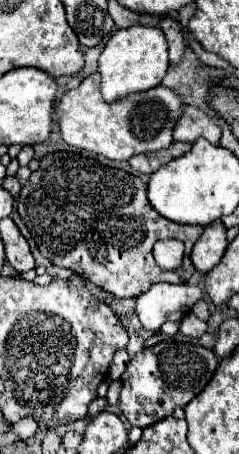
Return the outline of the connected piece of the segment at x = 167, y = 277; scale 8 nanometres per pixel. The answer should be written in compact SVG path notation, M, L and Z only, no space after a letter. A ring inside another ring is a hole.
M52 152L52 154L44 156L44 158L40 160L40 168L38 168L36 172L32 172L32 176L28 178L28 182L26 182L26 184L22 186L22 190L20 190L20 196L18 196L18 212L20 212L22 220L24 220L24 224L28 226L32 238L36 240L38 250L40 250L54 266L58 266L58 268L68 268L68 270L78 272L80 276L84 276L84 280L100 286L102 290L112 292L116 298L136 298L136 296L144 294L144 292L146 292L152 284L156 284L156 282L184 284L184 282L196 272L196 268L192 266L192 260L190 260L190 250L192 250L192 244L194 244L194 242L198 240L198 236L202 234L202 226L174 224L174 222L170 222L168 218L162 218L162 216L150 206L148 196L146 196L146 184L144 184L138 176L132 176L132 174L128 174L128 172L124 172L124 170L118 170L118 168L108 168L108 166L100 164L98 160L88 158L88 156L84 156L84 154L76 154L76 152ZM160 238L176 238L176 240L182 240L182 242L184 242L186 250L184 250L184 262L182 262L180 268L176 268L176 270L162 270L162 268L156 264L156 260L154 260L154 256L152 256L152 246L154 246L156 240L160 240Z

